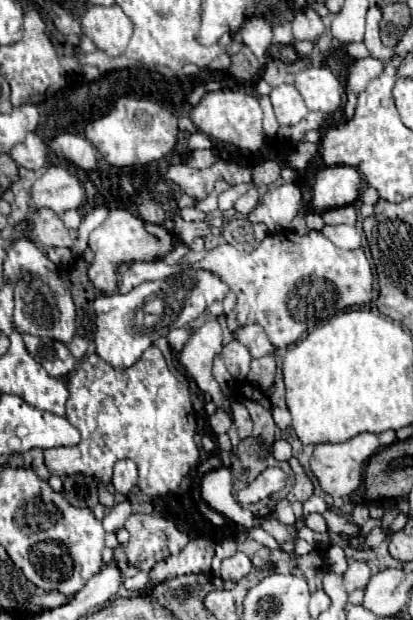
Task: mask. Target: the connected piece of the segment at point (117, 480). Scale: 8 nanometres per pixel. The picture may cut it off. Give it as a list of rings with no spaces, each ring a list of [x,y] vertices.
[[[123,459],[115,465],[115,471],[113,471],[113,487],[117,493],[123,493],[127,495],[135,485],[137,485],[137,465],[131,461],[131,459]]]

